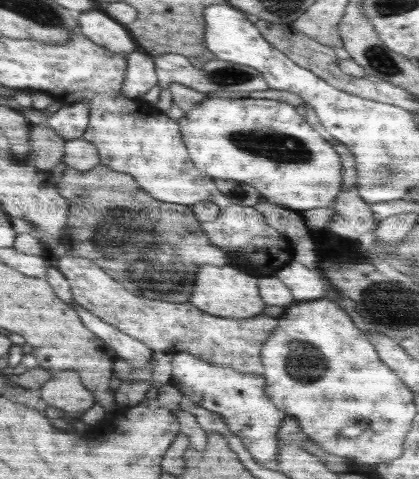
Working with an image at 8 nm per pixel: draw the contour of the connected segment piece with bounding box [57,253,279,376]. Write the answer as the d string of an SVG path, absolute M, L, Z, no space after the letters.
M66 253L58 258L57 269L68 279L73 300L92 316L98 316L116 330L140 340L154 351L176 353L186 351L200 357L214 366L234 368L243 374L264 376L264 364L261 350L264 342L270 340L270 334L276 330L279 318L254 316L246 320L234 320L212 316L186 303L172 303L149 299L128 292L119 282L91 260Z

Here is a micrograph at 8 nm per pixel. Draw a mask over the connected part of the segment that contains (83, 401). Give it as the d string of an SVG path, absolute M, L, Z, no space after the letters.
M75 371L56 372L37 391L45 404L60 408L70 419L80 418L96 399Z

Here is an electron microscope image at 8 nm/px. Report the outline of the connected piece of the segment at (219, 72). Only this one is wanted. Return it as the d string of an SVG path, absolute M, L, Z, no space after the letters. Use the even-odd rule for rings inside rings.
M168 53L154 57L154 62L159 80L158 86L160 86L160 88L169 87L171 82L177 82L178 84L189 86L204 94L212 94L212 92L214 92L214 94L218 94L218 96L222 98L246 98L250 92L266 90L266 88L268 88L266 79L256 68L228 62L227 60L216 58L208 61L202 67L196 67L185 56ZM226 92L228 92L228 94L226 94Z

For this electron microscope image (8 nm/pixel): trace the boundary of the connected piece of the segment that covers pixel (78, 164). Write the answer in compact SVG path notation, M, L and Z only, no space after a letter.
M83 138L65 142L62 161L67 166L67 170L81 174L86 171L91 171L92 168L100 164L96 145Z

